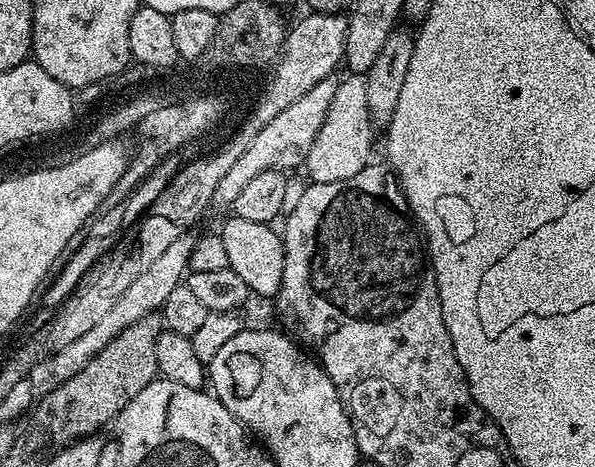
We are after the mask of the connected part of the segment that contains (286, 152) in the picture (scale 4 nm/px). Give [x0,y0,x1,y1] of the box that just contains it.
[213,77,338,207]

